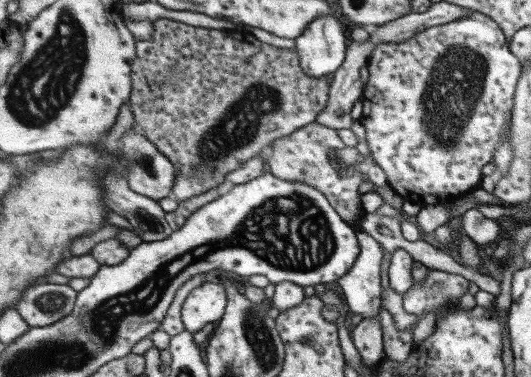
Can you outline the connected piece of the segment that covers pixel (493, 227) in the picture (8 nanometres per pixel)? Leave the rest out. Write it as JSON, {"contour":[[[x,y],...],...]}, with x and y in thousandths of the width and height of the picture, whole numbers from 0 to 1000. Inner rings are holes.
{"contour":[[[881,554],[868,578],[878,621],[902,650],[930,642],[951,621],[934,581],[915,578],[904,557]]]}

